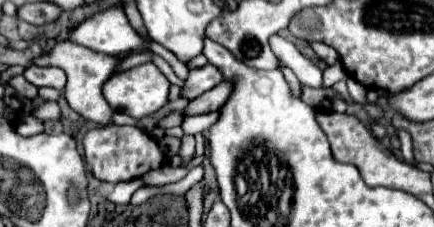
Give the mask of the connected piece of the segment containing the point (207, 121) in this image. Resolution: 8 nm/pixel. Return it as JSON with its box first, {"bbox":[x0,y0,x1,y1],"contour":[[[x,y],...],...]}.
{"bbox":[181,112,219,134],"contour":[[[209,112],[209,114],[199,114],[199,116],[191,116],[185,118],[181,128],[185,134],[199,134],[199,132],[207,132],[215,122],[219,120],[219,112]]]}

